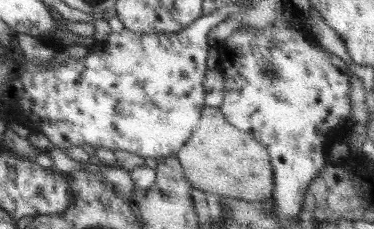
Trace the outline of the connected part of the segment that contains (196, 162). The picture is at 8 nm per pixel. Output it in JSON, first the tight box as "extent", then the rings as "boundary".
{"extent":[174,106,274,203],"boundary":[[[204,106],[199,125],[193,130],[187,143],[174,155],[179,158],[183,173],[189,180],[191,187],[196,187],[210,194],[229,196],[254,203],[262,203],[272,197],[274,171],[268,151],[249,132],[241,131],[234,125],[227,123],[218,107]]]}

